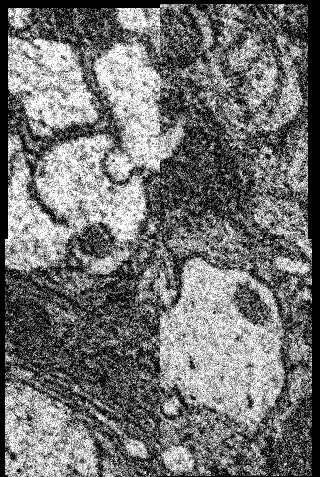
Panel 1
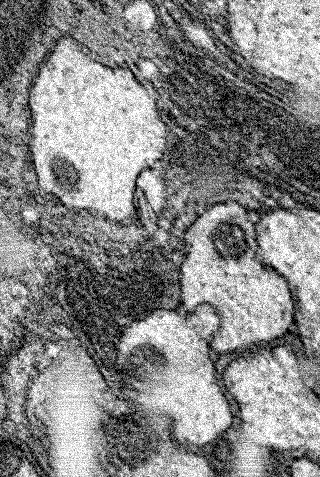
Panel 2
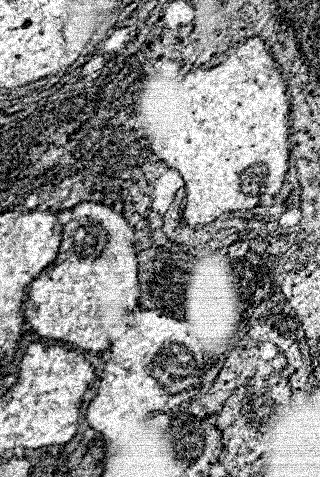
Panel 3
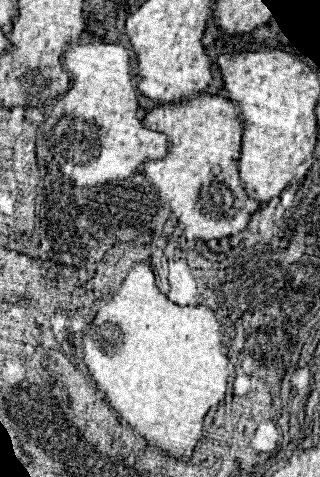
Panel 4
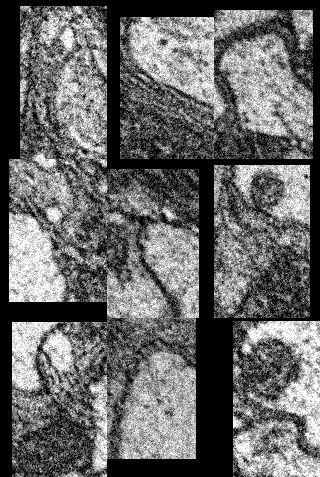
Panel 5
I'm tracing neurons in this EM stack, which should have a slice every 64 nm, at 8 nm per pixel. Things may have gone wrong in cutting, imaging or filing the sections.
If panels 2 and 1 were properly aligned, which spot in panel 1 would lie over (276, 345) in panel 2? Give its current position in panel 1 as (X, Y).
(49, 142)

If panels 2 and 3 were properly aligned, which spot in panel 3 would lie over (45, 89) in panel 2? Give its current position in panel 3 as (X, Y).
(274, 89)

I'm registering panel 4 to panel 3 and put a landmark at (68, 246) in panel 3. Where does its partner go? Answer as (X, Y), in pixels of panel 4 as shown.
(231, 183)

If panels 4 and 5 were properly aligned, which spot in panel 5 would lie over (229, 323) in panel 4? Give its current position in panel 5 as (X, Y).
(75, 273)

